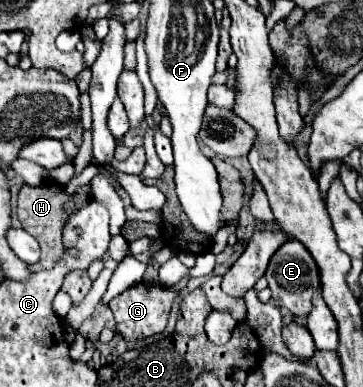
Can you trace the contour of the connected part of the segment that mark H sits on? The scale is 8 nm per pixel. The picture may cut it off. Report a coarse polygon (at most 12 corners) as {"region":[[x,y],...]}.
{"region":[[22,186],[21,227],[42,254],[32,272],[52,268],[64,253],[64,204],[60,186]]}

